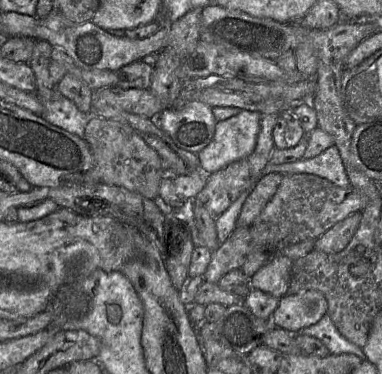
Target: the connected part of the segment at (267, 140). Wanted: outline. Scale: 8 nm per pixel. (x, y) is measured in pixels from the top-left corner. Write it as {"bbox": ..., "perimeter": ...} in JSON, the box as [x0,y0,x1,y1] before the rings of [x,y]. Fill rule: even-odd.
{"bbox":[193,114,279,221],"perimeter":[[[262,114],[256,146],[249,156],[208,174],[204,188],[193,200],[193,203],[206,208],[215,221],[243,192],[252,190],[262,177],[264,168],[269,163],[271,153],[275,149],[273,129],[278,116],[279,114]]]}

